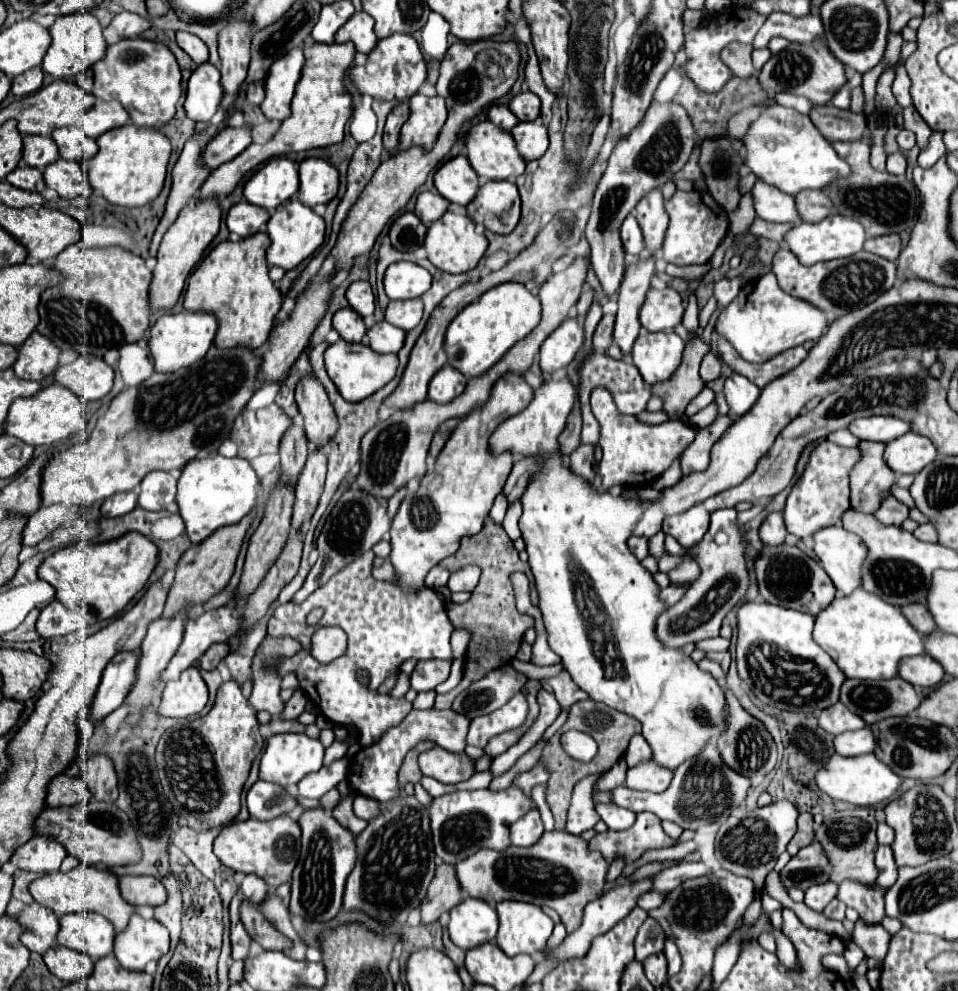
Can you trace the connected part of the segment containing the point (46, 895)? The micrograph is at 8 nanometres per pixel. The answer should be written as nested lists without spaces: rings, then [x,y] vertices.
[[[79,864],[69,872],[59,870],[53,874],[45,874],[43,878],[31,882],[29,892],[35,898],[35,902],[47,906],[55,914],[71,914],[71,912],[101,914],[115,926],[115,932],[121,932],[123,928],[127,928],[131,916],[135,914],[135,906],[131,906],[127,900],[123,900],[123,896],[119,892],[117,876],[111,874],[109,870],[99,870],[99,868],[87,866],[87,864]]]

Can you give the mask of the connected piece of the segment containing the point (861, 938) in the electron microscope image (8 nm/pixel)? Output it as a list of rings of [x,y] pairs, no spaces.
[[[855,924],[853,930],[853,942],[865,952],[867,958],[875,958],[879,962],[879,966],[883,964],[885,956],[887,956],[887,948],[889,948],[889,940],[891,936],[883,930],[883,926],[879,924],[879,928],[867,928],[867,924]]]

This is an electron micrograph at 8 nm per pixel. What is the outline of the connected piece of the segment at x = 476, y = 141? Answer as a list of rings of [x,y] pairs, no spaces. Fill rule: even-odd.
[[[489,120],[473,126],[465,138],[467,158],[485,180],[515,180],[525,170],[525,158],[519,154],[513,136]]]

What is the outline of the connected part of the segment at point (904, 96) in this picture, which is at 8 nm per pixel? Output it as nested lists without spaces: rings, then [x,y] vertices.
[[[903,64],[897,68],[897,74],[895,74],[895,82],[893,82],[893,96],[897,98],[897,104],[903,106],[903,108],[909,108],[913,102],[911,102],[911,96],[909,96],[909,76],[903,68]]]

